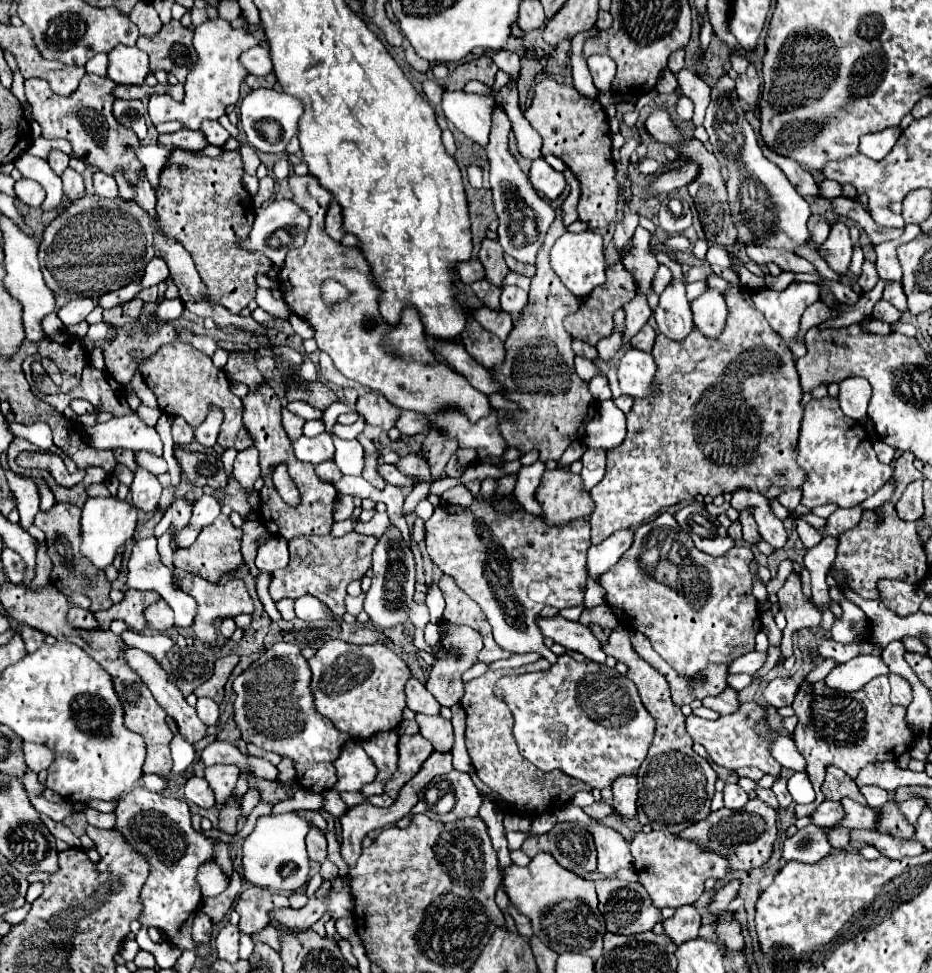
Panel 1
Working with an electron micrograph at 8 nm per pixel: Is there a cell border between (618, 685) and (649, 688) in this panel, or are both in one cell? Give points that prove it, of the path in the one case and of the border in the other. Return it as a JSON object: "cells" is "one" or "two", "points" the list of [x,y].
{"cells":"two","points":[[626,675],[626,678],[629,678],[636,685],[642,704],[656,721],[654,739],[650,744],[646,759],[639,767]]}

